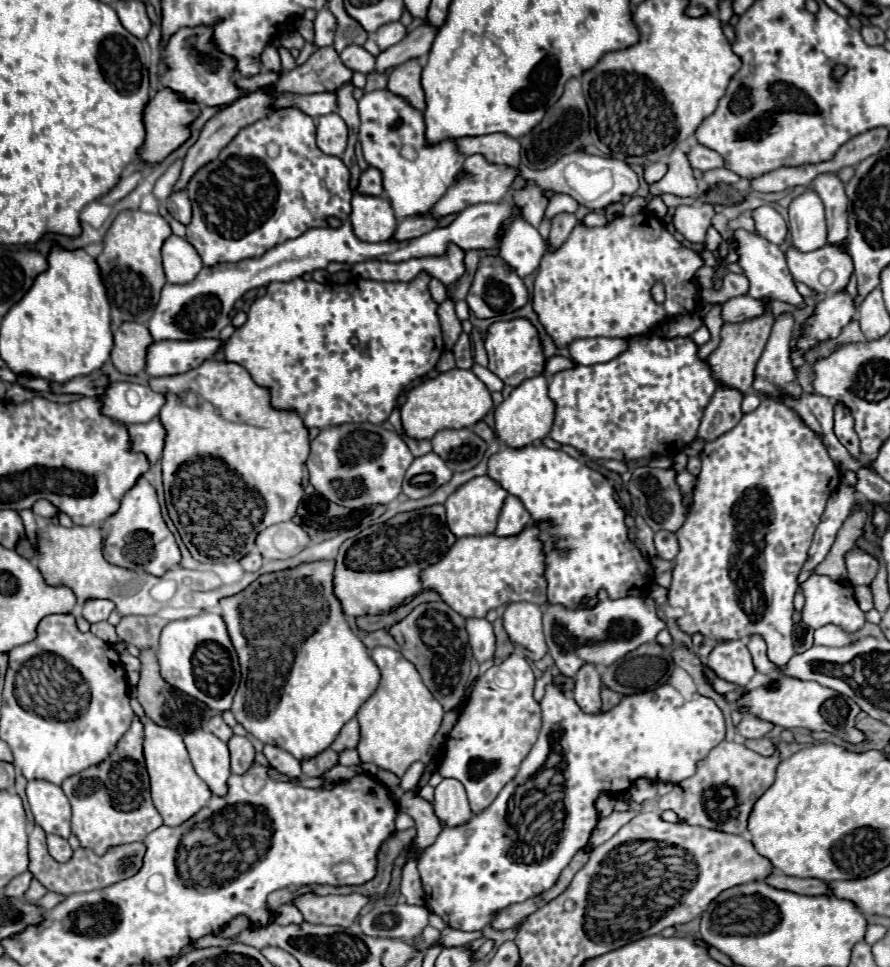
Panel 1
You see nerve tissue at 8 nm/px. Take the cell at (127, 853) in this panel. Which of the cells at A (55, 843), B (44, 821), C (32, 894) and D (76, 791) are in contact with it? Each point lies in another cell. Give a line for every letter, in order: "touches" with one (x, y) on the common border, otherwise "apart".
A: touches (53, 857)
B: touches (40, 826)
C: touches (41, 884)
D: touches (109, 849)

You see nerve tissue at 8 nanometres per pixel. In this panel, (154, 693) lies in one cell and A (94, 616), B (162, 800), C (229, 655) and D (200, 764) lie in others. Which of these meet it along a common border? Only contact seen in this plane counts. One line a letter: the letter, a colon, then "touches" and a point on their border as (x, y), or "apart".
A: apart
B: touches (151, 719)
C: touches (179, 689)
D: touches (194, 730)

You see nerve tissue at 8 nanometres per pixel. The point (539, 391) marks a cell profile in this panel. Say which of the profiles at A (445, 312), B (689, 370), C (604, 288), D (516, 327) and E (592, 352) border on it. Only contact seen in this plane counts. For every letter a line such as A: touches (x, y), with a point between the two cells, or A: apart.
A: apart
B: touches (553, 404)
C: apart
D: touches (528, 378)
E: apart

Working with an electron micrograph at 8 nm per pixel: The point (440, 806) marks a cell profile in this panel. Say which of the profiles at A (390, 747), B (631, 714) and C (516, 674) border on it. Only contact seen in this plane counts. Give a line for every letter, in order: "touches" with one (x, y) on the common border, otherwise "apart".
A: apart
B: touches (462, 824)
C: touches (464, 789)

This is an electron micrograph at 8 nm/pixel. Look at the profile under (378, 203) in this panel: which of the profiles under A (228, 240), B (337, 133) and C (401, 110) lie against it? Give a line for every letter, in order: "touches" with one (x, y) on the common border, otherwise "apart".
A: touches (350, 205)
B: apart
C: touches (393, 211)

